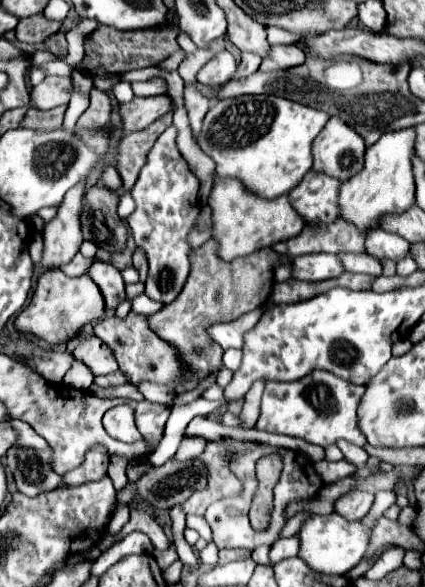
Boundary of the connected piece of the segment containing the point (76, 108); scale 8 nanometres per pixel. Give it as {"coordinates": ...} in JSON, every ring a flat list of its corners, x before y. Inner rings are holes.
{"coordinates":[[73,85,73,87,71,87,71,101,69,101,69,105,67,105,67,113,65,113,65,123,63,123,63,127,65,127,65,129,73,129,75,123,77,123,77,119,79,119,79,115,81,115,87,107,89,107,89,97,87,97,85,93,81,93,81,91]]}

